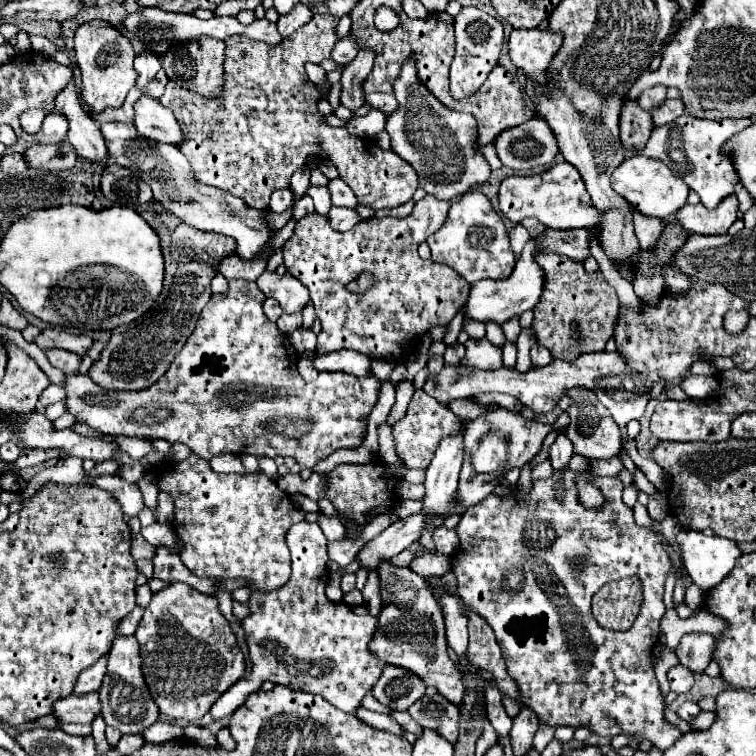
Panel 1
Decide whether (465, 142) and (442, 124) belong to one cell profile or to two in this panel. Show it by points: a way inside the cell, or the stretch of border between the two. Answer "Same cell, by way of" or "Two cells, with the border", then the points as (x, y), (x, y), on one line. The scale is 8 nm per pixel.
Same cell, by way of (462, 127)

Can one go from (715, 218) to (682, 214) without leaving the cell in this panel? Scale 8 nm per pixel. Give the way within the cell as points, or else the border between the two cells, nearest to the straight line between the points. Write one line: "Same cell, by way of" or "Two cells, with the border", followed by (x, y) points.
Same cell, by way of (697, 221)

